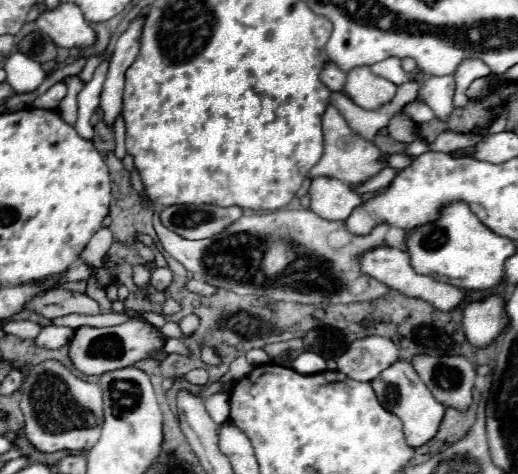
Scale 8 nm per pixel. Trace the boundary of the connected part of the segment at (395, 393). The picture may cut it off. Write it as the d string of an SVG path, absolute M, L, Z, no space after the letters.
M398 360L394 362L392 366L388 366L376 380L370 382L380 404L396 414L402 424L404 424L404 436L406 436L406 442L408 446L416 448L416 446L422 446L426 444L428 440L432 440L438 432L438 426L442 422L442 416L446 412L446 406L440 404L438 400L434 400L432 392L426 388L426 384L422 384L420 376L414 372L412 364L410 362L404 362L404 360Z

